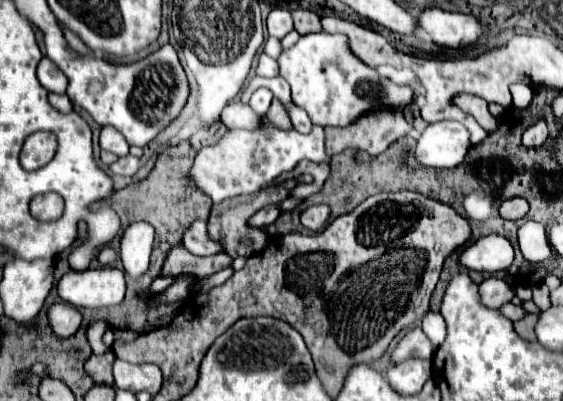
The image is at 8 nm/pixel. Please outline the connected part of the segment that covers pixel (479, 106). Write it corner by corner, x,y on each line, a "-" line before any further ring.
458,93
458,95
452,97
452,103
458,105
460,109
472,113
474,119
476,119
488,133
492,133
494,129
498,129
496,117
492,117
492,113
488,111
488,103
486,103
484,99
480,99
478,95
464,95
464,93

